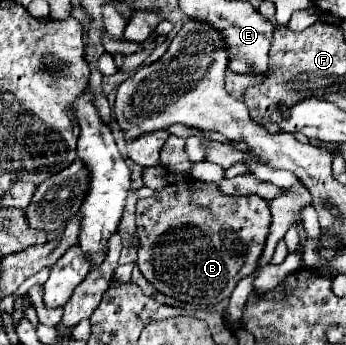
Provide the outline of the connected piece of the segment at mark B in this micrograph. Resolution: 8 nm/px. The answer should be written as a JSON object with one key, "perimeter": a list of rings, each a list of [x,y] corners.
{"perimeter":[[[181,182],[179,188],[165,186],[157,190],[157,196],[139,200],[135,206],[137,218],[137,266],[141,274],[163,294],[189,302],[195,306],[215,306],[227,300],[241,278],[251,274],[257,266],[261,250],[265,246],[265,238],[271,224],[271,212],[267,200],[261,196],[227,196],[213,182],[203,182],[195,186],[195,182]]]}

